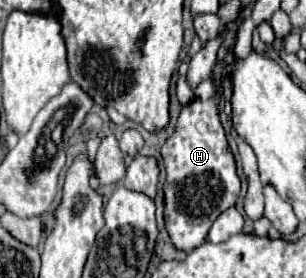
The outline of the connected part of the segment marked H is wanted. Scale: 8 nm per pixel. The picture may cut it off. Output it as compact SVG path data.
M192 100L178 116L172 136L162 144L164 180L164 220L170 242L176 250L190 252L206 242L212 222L230 206L240 194L240 178L236 174L234 154L230 152L226 132L218 118L214 100Z

